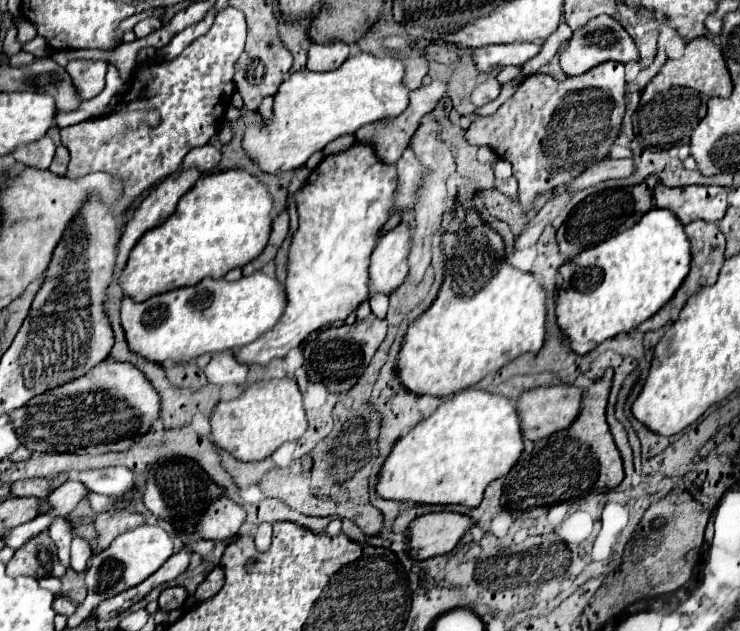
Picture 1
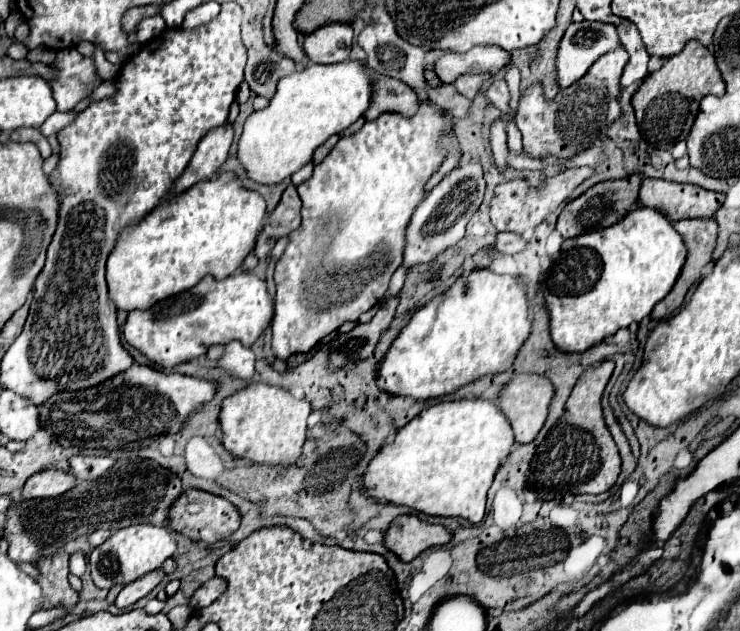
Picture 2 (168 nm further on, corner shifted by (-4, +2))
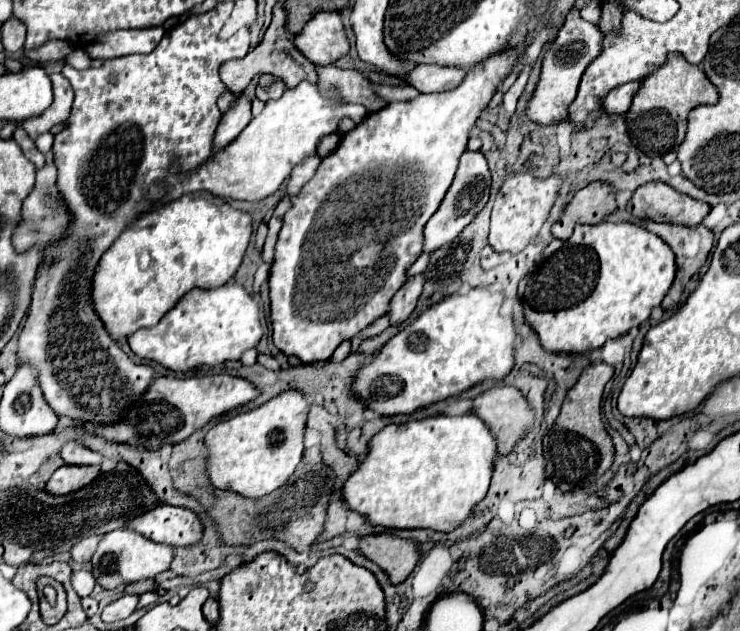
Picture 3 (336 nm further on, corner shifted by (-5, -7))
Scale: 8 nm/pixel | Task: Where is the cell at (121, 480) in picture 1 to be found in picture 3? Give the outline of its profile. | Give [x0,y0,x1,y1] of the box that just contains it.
[61,442,105,466]

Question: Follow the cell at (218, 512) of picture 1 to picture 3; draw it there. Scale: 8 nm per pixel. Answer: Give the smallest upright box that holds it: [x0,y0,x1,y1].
[131,504,203,546]

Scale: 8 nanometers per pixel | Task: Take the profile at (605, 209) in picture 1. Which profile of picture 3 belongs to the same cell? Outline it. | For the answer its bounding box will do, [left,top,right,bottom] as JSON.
[553,182,615,240]

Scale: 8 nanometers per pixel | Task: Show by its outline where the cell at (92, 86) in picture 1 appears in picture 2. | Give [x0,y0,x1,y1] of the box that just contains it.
[52,47,98,111]

